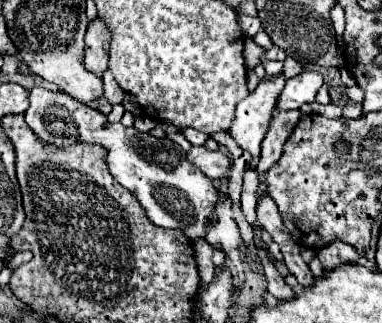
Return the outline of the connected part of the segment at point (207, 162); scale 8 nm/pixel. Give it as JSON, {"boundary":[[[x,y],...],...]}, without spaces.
{"boundary":[[[192,147],[188,151],[188,161],[196,163],[200,171],[212,181],[222,179],[230,169],[230,159],[226,155],[222,155],[220,151],[210,151],[206,147]]]}

